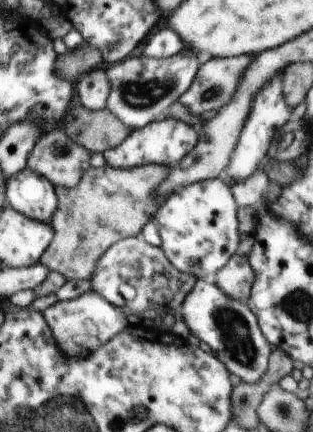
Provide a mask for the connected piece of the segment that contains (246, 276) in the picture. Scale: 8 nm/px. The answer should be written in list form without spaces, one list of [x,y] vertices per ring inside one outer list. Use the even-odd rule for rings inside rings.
[[[232,254],[214,277],[215,284],[226,295],[246,303],[253,282],[253,271],[245,256]]]

